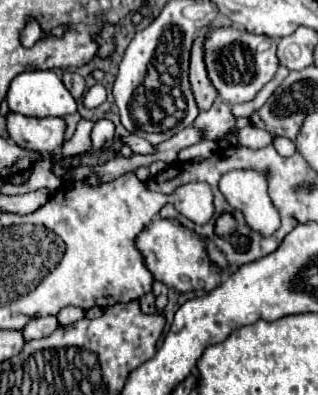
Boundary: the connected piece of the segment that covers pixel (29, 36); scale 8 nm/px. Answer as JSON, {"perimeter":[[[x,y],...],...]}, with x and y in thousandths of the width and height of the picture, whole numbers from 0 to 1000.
{"perimeter":[[[94,51],[88,66],[69,81],[69,111],[75,116],[101,116],[119,96],[132,96],[132,76],[126,76],[126,66],[119,66],[113,51]]]}

